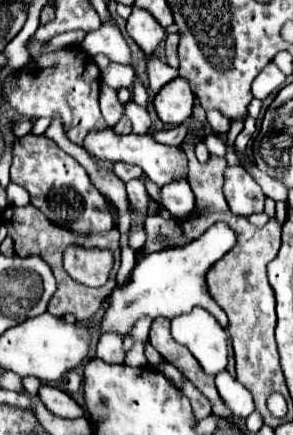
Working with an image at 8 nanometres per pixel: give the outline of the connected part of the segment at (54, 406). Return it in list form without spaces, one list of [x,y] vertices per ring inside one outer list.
[[[43,384],[39,388],[39,398],[45,404],[45,408],[51,414],[59,416],[59,418],[77,418],[77,416],[83,416],[81,406],[71,396],[67,396],[63,390],[59,390],[59,388]]]

